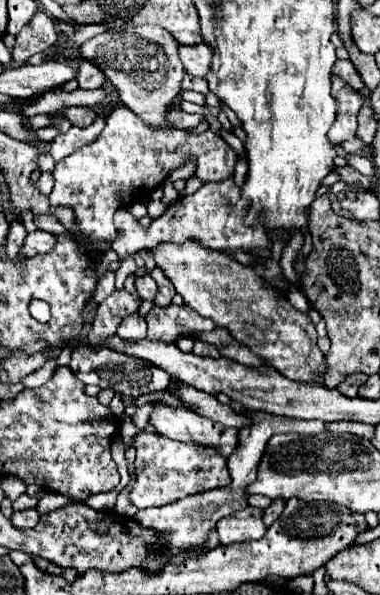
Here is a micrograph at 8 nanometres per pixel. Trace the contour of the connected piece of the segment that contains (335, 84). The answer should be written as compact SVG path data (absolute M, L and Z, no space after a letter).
M332 75L332 97L336 99L336 121L328 131L328 139L334 145L340 145L342 141L356 137L356 117L364 103L362 95L354 91L344 79L338 75Z

